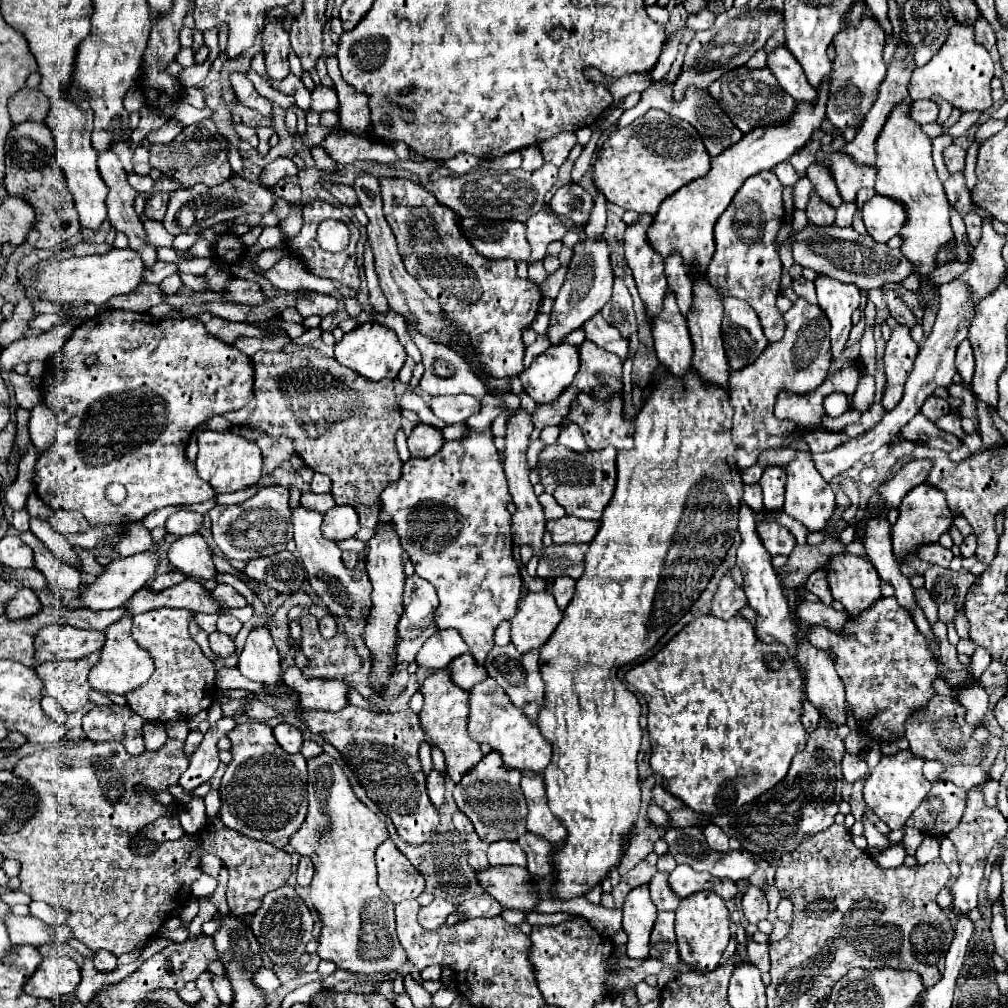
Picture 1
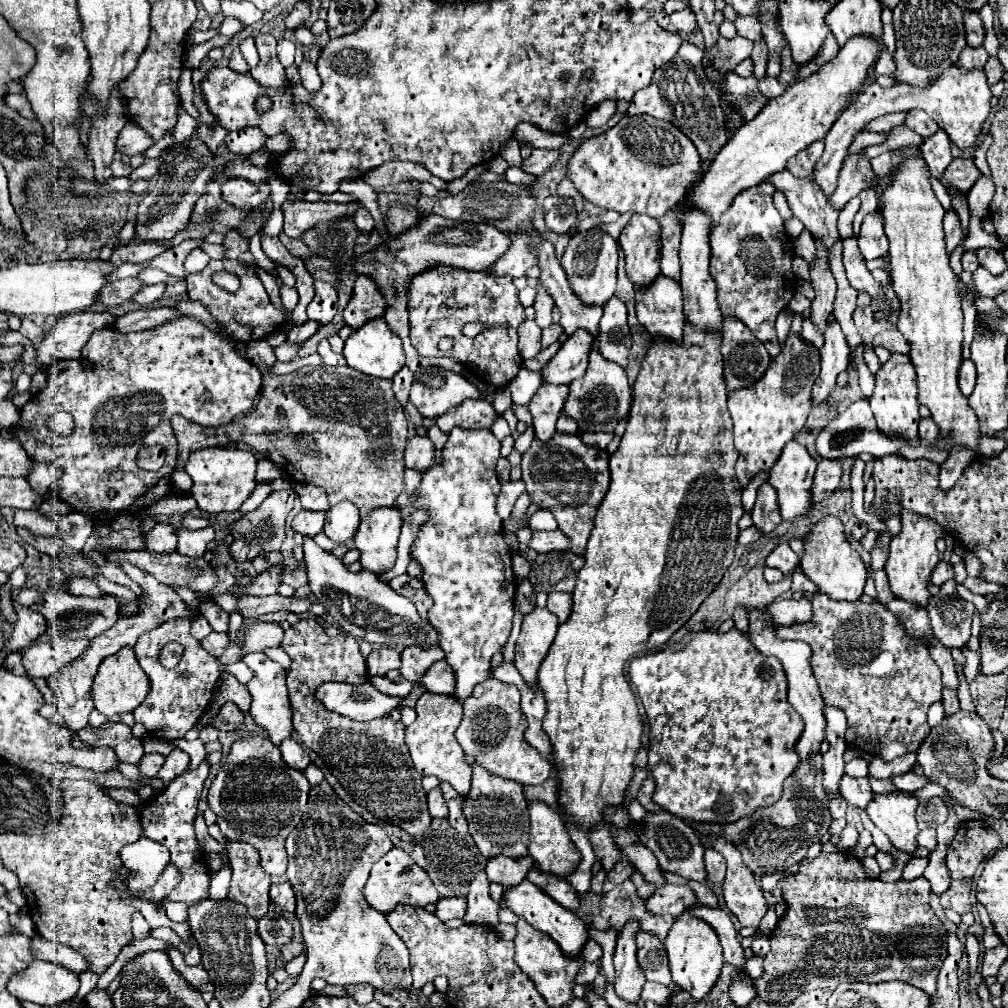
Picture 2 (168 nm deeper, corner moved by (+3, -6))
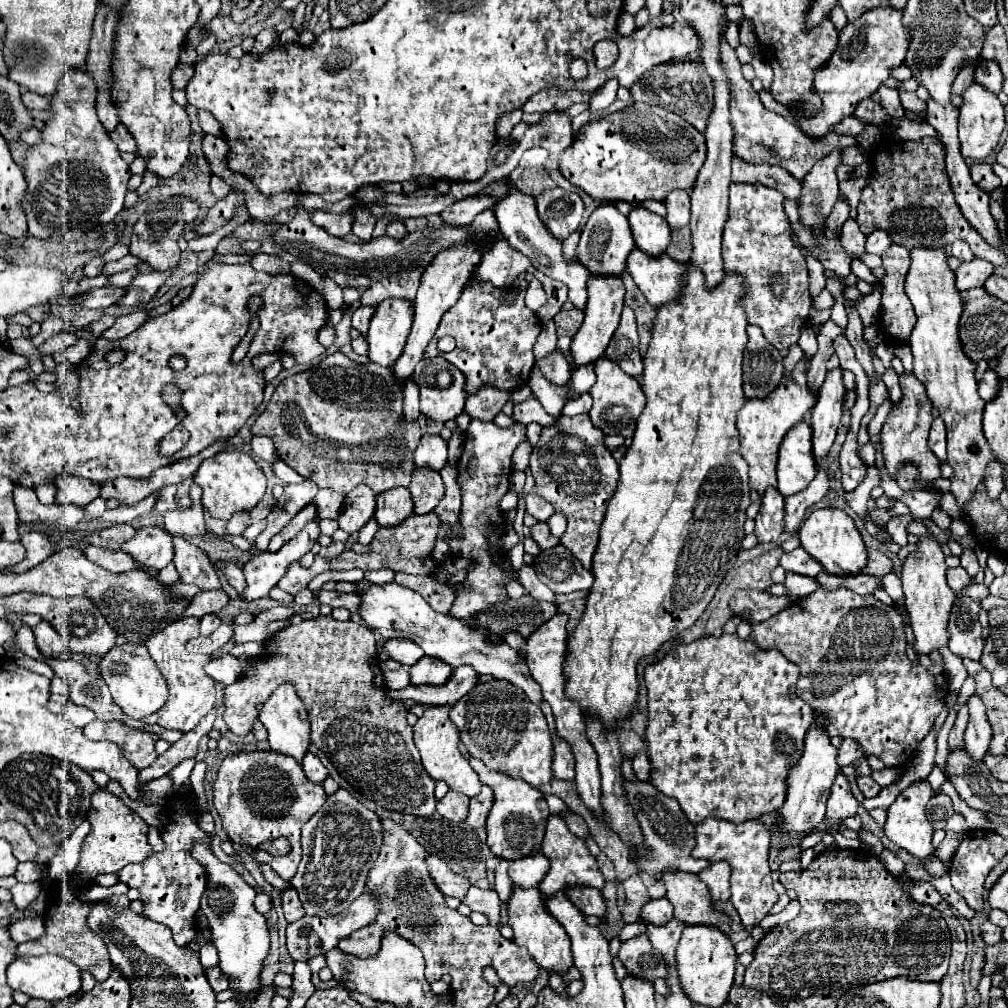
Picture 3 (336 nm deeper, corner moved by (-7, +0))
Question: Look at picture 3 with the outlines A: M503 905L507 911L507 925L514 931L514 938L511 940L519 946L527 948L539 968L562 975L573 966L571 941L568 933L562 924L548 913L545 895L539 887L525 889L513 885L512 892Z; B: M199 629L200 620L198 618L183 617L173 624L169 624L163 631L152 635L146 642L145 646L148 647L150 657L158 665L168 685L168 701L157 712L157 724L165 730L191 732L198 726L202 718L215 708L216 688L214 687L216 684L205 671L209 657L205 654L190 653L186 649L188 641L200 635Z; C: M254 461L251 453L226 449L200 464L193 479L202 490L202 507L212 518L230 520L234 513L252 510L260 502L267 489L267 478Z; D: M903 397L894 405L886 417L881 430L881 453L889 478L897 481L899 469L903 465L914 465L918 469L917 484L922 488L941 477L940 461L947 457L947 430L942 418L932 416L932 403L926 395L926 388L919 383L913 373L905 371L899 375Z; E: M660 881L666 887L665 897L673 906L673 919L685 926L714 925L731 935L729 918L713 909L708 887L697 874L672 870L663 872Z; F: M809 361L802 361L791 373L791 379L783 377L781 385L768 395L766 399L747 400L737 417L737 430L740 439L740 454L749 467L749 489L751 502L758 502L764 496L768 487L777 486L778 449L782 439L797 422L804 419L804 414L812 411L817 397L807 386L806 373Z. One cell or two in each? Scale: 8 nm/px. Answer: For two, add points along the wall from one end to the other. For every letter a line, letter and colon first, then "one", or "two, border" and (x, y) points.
A: one
B: one
C: one
D: two, border (933, 419), (927, 435), (927, 446), (941, 460)
E: one
F: one

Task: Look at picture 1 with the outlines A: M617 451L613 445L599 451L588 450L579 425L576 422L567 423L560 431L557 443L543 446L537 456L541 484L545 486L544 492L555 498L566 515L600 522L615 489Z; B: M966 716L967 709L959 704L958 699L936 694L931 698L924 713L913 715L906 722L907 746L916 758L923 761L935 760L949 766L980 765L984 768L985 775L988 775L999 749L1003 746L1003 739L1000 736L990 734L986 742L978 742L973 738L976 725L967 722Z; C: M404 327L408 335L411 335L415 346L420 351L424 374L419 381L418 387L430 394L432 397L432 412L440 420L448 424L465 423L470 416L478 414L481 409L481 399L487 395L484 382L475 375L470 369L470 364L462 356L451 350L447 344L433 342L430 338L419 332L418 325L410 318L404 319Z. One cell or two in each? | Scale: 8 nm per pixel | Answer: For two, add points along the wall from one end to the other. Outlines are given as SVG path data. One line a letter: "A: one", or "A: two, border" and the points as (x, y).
A: two, border (557, 443), (566, 445), (574, 451), (588, 450)
B: one
C: two, border (432, 397), (437, 394), (466, 393), (473, 395), (479, 401)

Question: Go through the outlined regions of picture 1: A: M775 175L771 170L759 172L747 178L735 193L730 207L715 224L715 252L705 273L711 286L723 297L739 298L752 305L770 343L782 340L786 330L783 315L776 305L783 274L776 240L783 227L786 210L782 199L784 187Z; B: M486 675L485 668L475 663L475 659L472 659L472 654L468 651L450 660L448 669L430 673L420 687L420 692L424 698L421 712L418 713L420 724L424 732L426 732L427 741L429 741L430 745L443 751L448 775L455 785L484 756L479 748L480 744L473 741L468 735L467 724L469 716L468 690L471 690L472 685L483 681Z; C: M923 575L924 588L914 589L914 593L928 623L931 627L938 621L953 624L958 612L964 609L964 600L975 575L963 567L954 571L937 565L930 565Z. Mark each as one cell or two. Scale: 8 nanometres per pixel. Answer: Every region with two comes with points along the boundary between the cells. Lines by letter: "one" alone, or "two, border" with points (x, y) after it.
A: one
B: two, border (448, 669), (451, 681), (467, 691)
C: two, border (924, 587), (935, 604), (939, 620)

